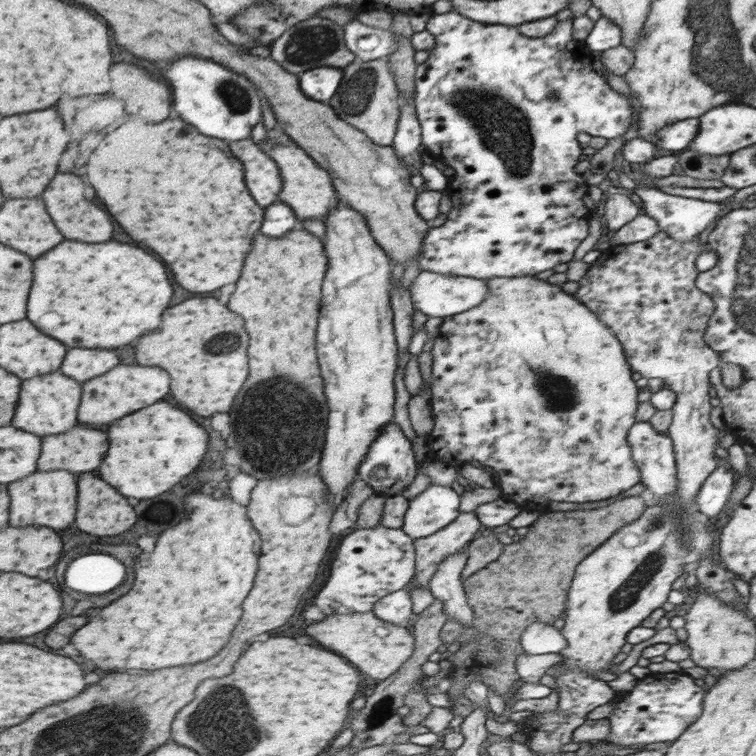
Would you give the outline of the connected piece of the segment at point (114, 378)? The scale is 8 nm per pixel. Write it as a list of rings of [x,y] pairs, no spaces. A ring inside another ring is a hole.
[[[116,366],[108,374],[88,380],[82,388],[80,422],[106,426],[126,414],[160,402],[170,392],[170,376],[156,366]]]

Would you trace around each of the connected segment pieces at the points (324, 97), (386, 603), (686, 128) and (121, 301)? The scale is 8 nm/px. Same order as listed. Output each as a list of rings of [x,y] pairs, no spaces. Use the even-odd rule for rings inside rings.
[[[323,66],[299,75],[299,87],[310,99],[326,102],[338,91],[343,79],[343,69]]]
[[[408,589],[396,590],[380,597],[373,606],[373,613],[386,622],[401,627],[411,627],[412,599]]]
[[[687,118],[669,124],[657,132],[656,146],[670,152],[683,152],[699,133],[699,118]]]
[[[64,242],[64,246],[58,246],[52,254],[36,260],[36,286],[32,286],[32,310],[28,310],[28,320],[36,322],[44,334],[64,342],[70,348],[112,350],[122,348],[142,334],[158,328],[162,322],[162,312],[170,304],[172,292],[166,266],[140,248],[120,242]]]

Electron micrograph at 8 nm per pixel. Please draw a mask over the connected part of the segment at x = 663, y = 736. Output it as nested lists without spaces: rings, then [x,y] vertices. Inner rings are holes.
[[[684,672],[647,675],[638,680],[632,690],[620,693],[611,700],[614,712],[608,716],[610,736],[607,741],[622,747],[646,746],[654,742],[673,743],[703,713],[705,691],[703,686],[694,683],[690,675],[684,676]]]

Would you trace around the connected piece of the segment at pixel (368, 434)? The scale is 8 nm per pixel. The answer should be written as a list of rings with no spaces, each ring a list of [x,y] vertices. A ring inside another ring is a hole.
[[[339,202],[336,209],[332,209],[325,222],[326,242],[323,242],[323,249],[325,250],[327,260],[326,278],[324,278],[324,284],[322,284],[322,312],[320,312],[320,322],[318,322],[318,334],[316,334],[316,342],[318,342],[318,362],[320,362],[320,368],[322,368],[322,378],[324,378],[324,392],[326,392],[326,398],[328,398],[328,408],[330,412],[336,412],[334,418],[328,418],[328,434],[326,434],[326,456],[322,452],[322,462],[320,462],[320,476],[324,478],[326,486],[328,486],[328,496],[344,497],[342,503],[346,503],[348,493],[348,486],[357,478],[357,468],[362,462],[363,456],[368,452],[369,446],[376,440],[376,437],[380,434],[381,428],[393,420],[394,416],[394,403],[395,403],[395,382],[394,377],[398,368],[398,347],[397,340],[395,339],[395,328],[393,327],[393,308],[390,301],[390,291],[392,291],[392,267],[390,266],[390,259],[384,253],[384,250],[378,246],[374,237],[371,236],[368,226],[366,226],[366,219],[362,218],[358,214],[357,210],[352,207]]]

